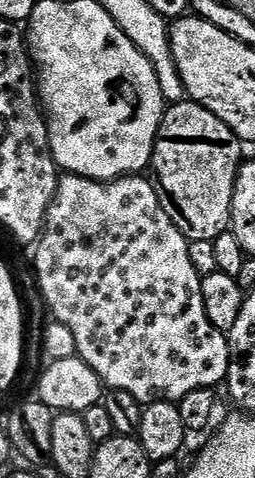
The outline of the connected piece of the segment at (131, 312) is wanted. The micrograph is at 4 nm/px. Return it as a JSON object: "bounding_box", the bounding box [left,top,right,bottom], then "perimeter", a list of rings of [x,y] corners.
{"bounding_box":[34,175,230,407],"perimeter":[[[62,175],[58,179],[58,190],[54,196],[54,202],[48,207],[46,220],[42,226],[42,236],[36,242],[34,253],[34,273],[38,276],[38,289],[50,308],[50,317],[59,321],[72,331],[78,348],[77,356],[96,375],[100,375],[103,386],[107,390],[127,392],[139,406],[149,407],[163,403],[177,403],[184,399],[184,395],[192,395],[197,389],[214,389],[221,386],[226,380],[226,372],[230,366],[230,342],[227,334],[214,326],[208,319],[204,307],[204,295],[202,294],[202,274],[192,267],[190,255],[190,242],[186,236],[178,230],[168,219],[164,207],[158,198],[158,190],[153,180],[142,175],[117,177],[115,181],[93,181],[87,177]]]}

